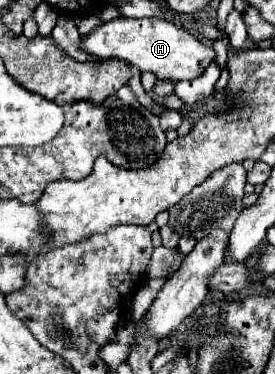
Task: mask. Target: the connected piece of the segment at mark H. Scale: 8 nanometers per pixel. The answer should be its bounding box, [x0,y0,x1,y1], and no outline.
[79,17,215,79]

